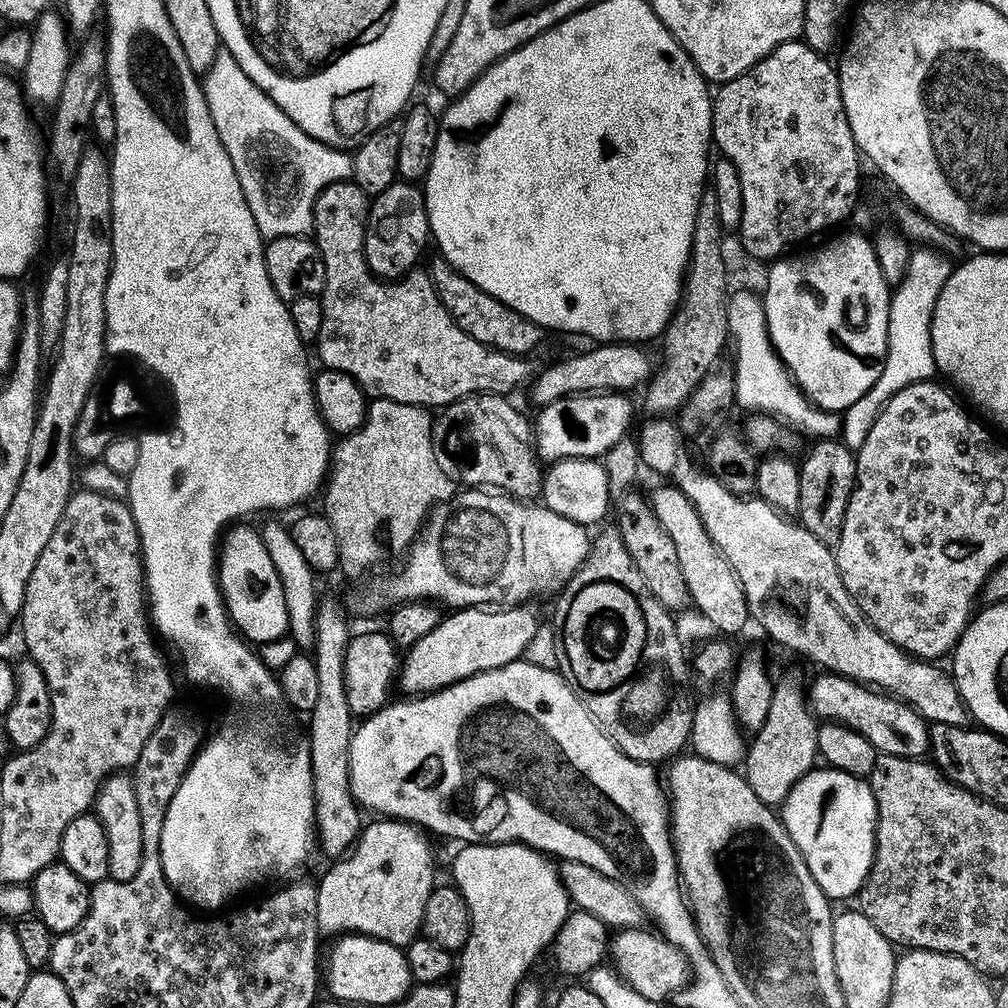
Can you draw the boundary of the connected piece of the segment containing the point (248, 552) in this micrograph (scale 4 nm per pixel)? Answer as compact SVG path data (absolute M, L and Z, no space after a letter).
M244 522L229 527L222 537L219 552L220 580L218 579L218 587L224 594L224 607L228 609L235 631L245 641L256 646L283 639L288 632L286 598L282 594L282 582L278 578L278 570L274 570L274 562L270 562L270 554L266 554L266 546L262 542L259 531L255 527L247 528Z

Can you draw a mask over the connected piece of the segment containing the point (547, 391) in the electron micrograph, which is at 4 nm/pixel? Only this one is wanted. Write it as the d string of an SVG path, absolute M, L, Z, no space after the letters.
M604 342L599 346L592 346L589 352L580 352L577 356L572 356L569 360L562 360L553 368L548 368L544 373L537 375L531 381L532 400L536 406L543 406L550 402L558 402L567 396L583 396L585 394L595 394L597 392L620 392L628 390L624 388L636 388L647 385L653 375L652 360L643 352L641 345L636 342Z

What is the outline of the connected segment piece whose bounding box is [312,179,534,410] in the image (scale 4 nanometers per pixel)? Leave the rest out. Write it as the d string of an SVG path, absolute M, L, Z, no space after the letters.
M351 179L326 186L316 199L312 232L326 266L324 291L319 295L322 330L314 341L314 348L320 355L319 363L342 374L350 374L369 397L406 402L429 410L443 409L463 396L474 396L477 392L512 394L524 383L525 387L534 376L529 361L522 356L499 352L462 331L450 318L446 306L442 306L427 271L413 270L398 280L387 281L377 278L368 269L364 257L364 227L368 221L369 203L370 197Z

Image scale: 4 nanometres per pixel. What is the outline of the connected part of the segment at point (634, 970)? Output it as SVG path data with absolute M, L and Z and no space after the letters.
M622 928L610 940L610 964L617 976L642 998L663 1002L675 997L690 983L690 969L684 952L670 941L640 928Z

